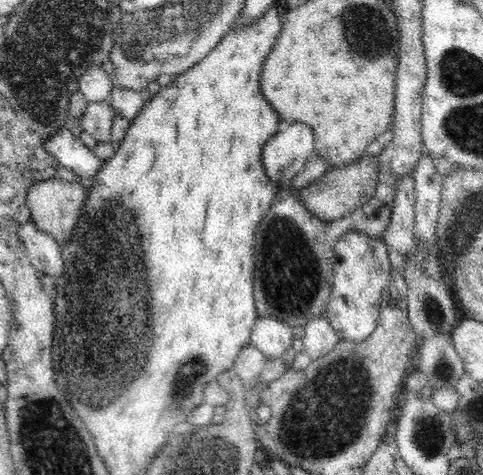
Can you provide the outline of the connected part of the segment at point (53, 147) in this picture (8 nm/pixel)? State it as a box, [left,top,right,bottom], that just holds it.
[42,126,105,178]

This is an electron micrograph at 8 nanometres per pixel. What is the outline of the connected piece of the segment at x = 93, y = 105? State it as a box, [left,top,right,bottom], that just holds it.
[70,99,115,143]

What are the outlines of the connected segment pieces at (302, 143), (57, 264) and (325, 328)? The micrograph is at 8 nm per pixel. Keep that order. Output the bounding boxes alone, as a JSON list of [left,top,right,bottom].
[[262,121,315,184],[18,222,64,278],[304,314,340,361]]

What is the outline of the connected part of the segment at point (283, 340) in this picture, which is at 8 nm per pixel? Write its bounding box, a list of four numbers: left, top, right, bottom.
[250,316,294,360]

